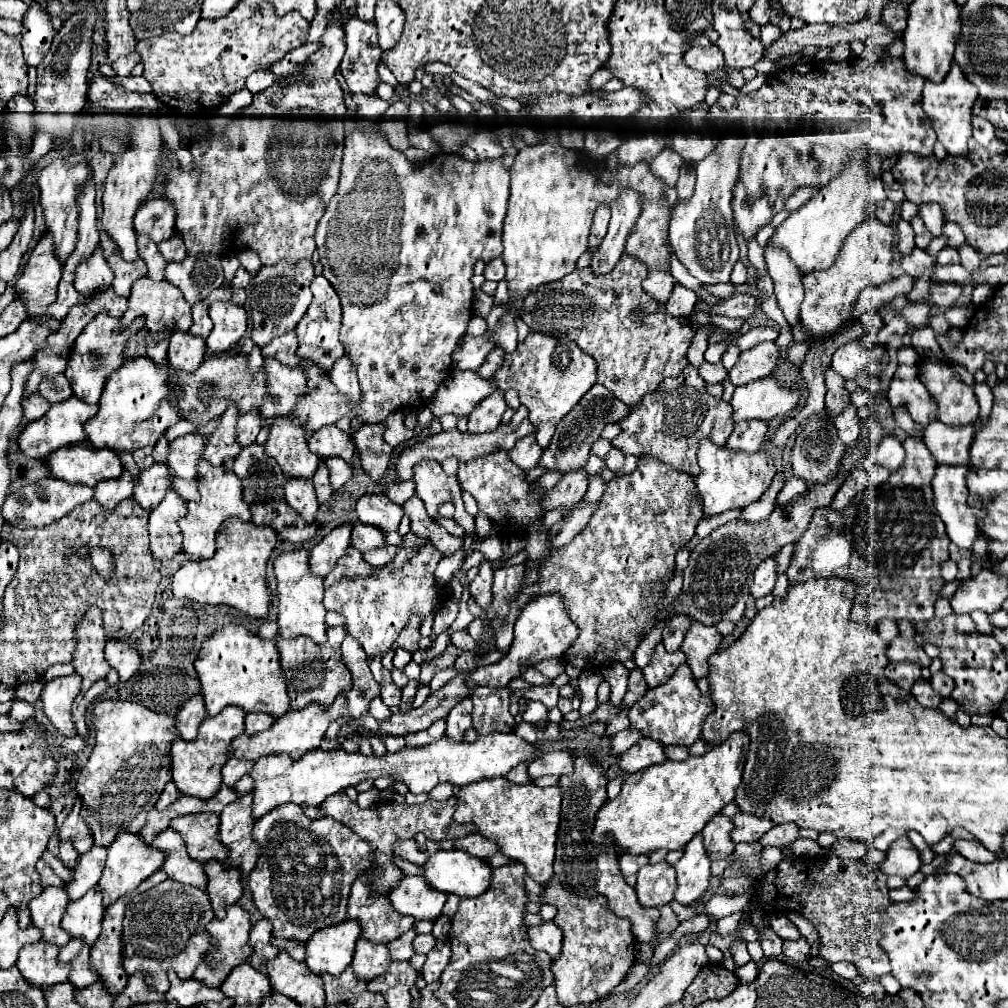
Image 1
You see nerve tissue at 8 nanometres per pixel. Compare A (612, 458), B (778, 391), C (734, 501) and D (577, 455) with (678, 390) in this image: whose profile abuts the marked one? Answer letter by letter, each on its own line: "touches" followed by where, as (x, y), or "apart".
A: touches (619, 450)
B: touches (731, 413)
C: touches (697, 451)
D: touches (625, 416)

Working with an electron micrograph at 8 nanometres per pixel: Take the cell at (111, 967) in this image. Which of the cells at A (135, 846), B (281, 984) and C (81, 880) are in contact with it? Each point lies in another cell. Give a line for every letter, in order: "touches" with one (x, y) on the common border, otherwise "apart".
A: touches (115, 901)
B: apart
C: apart

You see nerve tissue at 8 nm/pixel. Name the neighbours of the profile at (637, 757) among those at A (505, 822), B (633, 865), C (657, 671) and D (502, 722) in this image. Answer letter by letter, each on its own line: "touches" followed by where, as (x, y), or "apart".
A: apart
B: apart
C: apart
D: apart

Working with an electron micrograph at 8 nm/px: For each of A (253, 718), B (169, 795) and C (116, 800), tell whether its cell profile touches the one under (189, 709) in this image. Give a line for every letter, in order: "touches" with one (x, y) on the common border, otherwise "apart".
A: apart
B: apart
C: touches (175, 727)

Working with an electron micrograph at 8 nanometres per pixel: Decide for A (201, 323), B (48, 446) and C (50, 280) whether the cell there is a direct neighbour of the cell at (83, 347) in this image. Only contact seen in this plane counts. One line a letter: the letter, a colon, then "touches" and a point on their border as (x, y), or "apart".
A: apart
B: touches (84, 400)
C: apart

